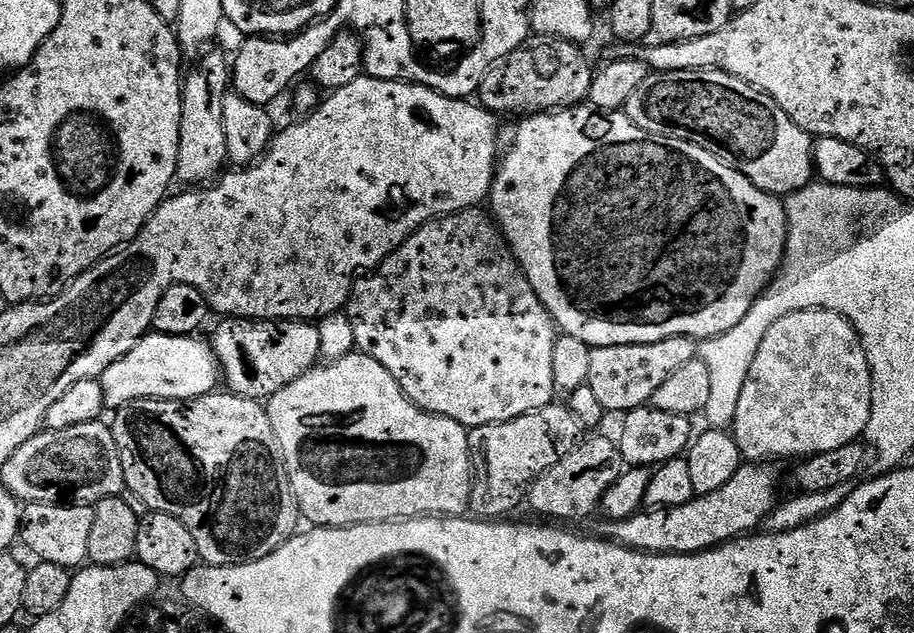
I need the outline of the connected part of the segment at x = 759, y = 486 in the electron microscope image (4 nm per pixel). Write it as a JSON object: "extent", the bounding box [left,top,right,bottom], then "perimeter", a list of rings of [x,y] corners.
{"extent":[599,462,780,556],"perimeter":[[[744,462],[739,470],[714,494],[693,496],[690,502],[673,508],[650,508],[635,512],[625,520],[604,522],[599,535],[635,552],[656,552],[660,556],[670,554],[694,554],[705,552],[718,544],[727,544],[745,534],[752,534],[776,508],[776,491],[780,488],[780,476],[768,462]]]}

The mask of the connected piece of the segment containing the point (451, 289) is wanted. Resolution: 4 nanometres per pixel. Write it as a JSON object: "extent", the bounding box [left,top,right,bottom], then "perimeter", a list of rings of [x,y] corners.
{"extent":[346,207,558,430],"perimeter":[[[479,207],[468,208],[465,212],[453,212],[450,216],[442,216],[423,224],[418,231],[405,238],[371,274],[357,279],[352,298],[346,305],[346,311],[352,317],[356,348],[370,358],[382,362],[382,366],[386,366],[386,370],[394,374],[398,386],[402,386],[410,402],[414,402],[424,412],[445,416],[469,430],[498,422],[510,422],[522,414],[542,410],[542,406],[553,403],[555,396],[552,395],[557,395],[558,392],[554,382],[554,346],[558,335],[556,322],[538,298],[534,286],[530,286],[528,275],[516,261],[516,255],[504,239],[500,225],[487,211],[480,211],[484,210]]]}

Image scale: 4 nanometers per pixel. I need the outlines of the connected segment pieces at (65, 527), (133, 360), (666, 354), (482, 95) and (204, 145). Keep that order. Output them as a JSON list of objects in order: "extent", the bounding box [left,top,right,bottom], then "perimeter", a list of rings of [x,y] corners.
[{"extent":[18,504,94,570],"perimeter":[[[24,504],[18,540],[36,555],[37,561],[76,570],[88,560],[93,526],[94,507],[87,504]]]},{"extent":[99,331,221,410],"perimeter":[[[157,331],[142,337],[130,354],[118,358],[99,379],[108,410],[125,408],[136,400],[193,400],[217,391],[221,380],[211,343],[203,344],[196,336],[167,336]]]},{"extent":[587,336,697,414],"perimeter":[[[690,336],[662,338],[662,342],[650,342],[649,344],[593,348],[590,354],[590,378],[587,384],[590,386],[590,390],[594,390],[594,395],[598,398],[598,402],[604,408],[605,413],[623,414],[635,408],[645,407],[651,401],[654,390],[658,390],[658,386],[662,386],[662,382],[666,382],[666,378],[678,374],[678,370],[682,370],[682,366],[686,366],[686,362],[697,359],[697,356],[697,341]]]},{"extent":[478,35,594,118],"perimeter":[[[529,35],[518,50],[509,52],[506,59],[485,74],[478,93],[479,103],[490,112],[509,112],[515,118],[583,105],[588,100],[594,75],[594,67],[584,57],[584,51],[573,40]]]},{"extent":[176,50,230,186],"perimeter":[[[208,50],[199,57],[196,69],[183,81],[182,134],[178,142],[176,180],[184,186],[204,186],[215,181],[229,163],[226,126],[223,125],[224,100],[230,91],[230,60],[220,52]]]}]

